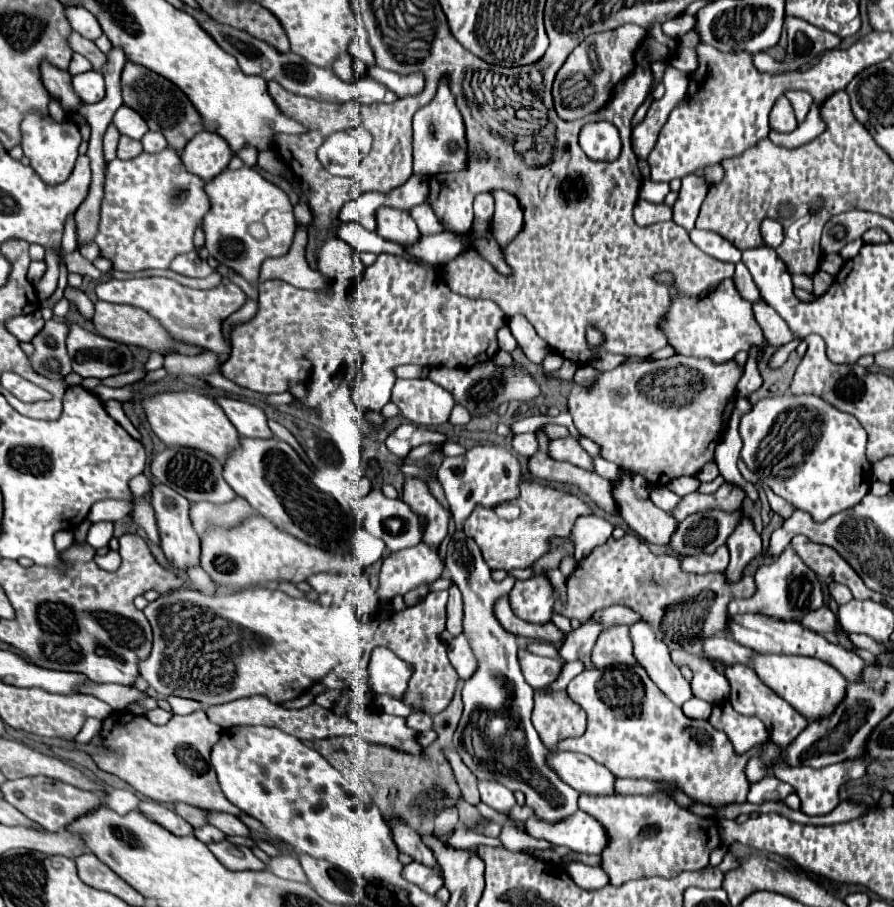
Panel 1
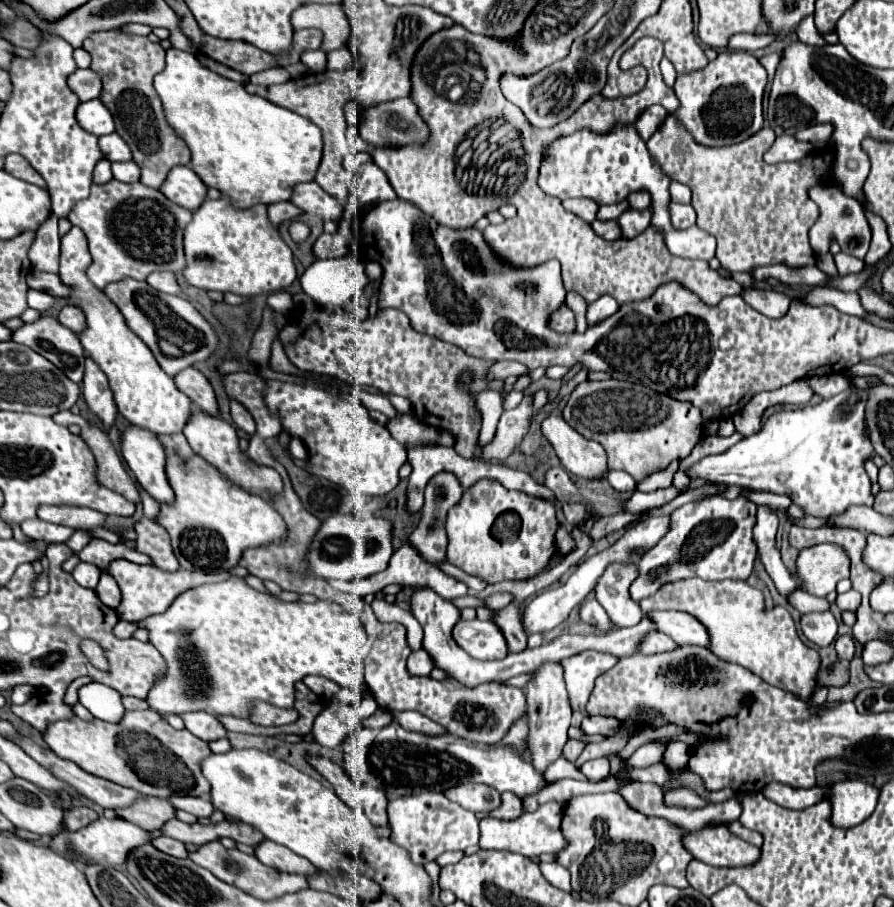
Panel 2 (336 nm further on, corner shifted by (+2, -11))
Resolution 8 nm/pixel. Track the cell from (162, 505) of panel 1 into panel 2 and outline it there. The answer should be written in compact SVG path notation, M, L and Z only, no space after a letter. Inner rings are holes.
M130 426L122 434L122 456L140 486L160 504L174 502L174 490L166 476L166 454L152 432Z

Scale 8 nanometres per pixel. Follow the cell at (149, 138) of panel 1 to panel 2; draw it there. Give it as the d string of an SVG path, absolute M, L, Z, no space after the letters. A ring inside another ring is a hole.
M134 160L112 162L112 174L120 182L136 182L140 180L140 166Z

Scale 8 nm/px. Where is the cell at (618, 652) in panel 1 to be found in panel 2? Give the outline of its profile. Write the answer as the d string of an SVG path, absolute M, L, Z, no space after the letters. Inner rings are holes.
M586 600L580 608L580 618L586 624L592 624L594 628L598 628L600 632L610 632L614 628L612 620L608 618L606 610L598 604L598 600Z

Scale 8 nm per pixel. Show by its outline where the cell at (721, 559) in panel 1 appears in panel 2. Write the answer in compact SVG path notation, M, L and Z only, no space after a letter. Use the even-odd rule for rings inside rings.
M688 578L688 580L680 580L680 582L670 582L664 584L654 596L644 598L640 602L640 608L644 614L652 612L652 610L682 610L688 612L692 616L696 616L710 632L710 650L724 662L734 662L746 670L750 670L752 674L764 678L764 682L782 688L790 694L796 694L796 698L806 700L812 696L814 688L816 688L816 676L820 670L820 656L816 650L808 648L794 626L794 620L790 616L790 612L782 606L774 606L772 610L766 608L764 602L764 594L752 586L748 586L744 580L740 582L708 582L702 578Z

